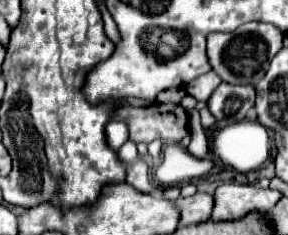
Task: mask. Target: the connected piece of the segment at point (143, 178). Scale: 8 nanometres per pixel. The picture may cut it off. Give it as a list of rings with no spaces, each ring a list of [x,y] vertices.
[[[134,162],[128,166],[128,178],[126,178],[128,184],[132,184],[136,190],[140,192],[156,192],[156,190],[164,190],[160,186],[154,186],[150,182],[150,172],[148,172],[148,166],[144,162]]]

